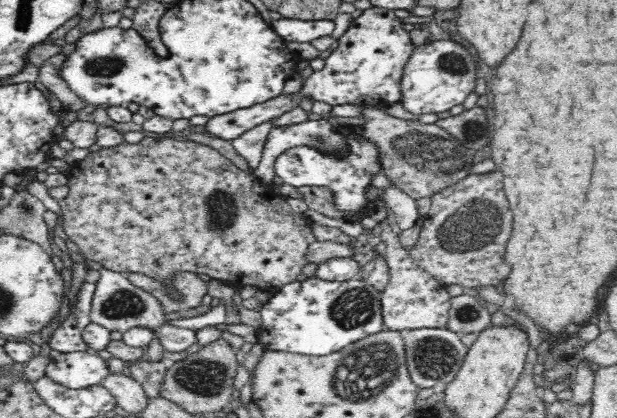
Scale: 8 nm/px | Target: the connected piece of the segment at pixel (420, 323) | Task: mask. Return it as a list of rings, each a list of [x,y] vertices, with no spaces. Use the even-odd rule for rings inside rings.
[[[380,223],[381,240],[386,244],[385,259],[389,266],[390,280],[381,292],[381,307],[385,330],[414,330],[416,328],[445,328],[449,319],[451,297],[446,286],[426,272],[408,251],[400,244],[400,239],[390,226]]]

